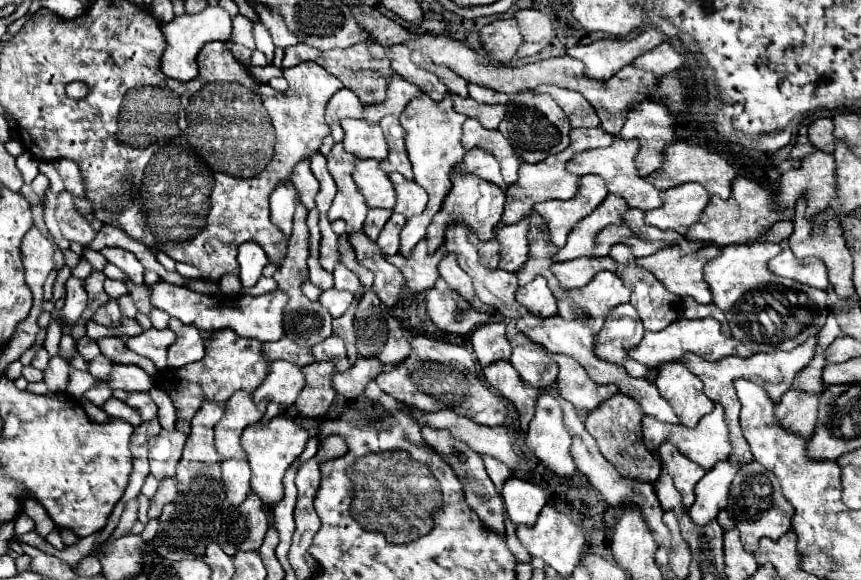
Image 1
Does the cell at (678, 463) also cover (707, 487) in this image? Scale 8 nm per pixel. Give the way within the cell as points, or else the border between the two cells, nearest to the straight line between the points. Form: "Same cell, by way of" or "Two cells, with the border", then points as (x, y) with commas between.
Two cells, with the border (689, 508), (691, 507), (691, 505), (693, 505), (696, 499), (696, 495), (694, 492), (695, 485), (703, 478), (703, 475), (705, 475), (706, 471)

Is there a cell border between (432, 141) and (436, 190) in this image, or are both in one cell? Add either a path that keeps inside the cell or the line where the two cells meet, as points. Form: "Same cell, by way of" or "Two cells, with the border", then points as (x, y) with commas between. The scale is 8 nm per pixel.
Same cell, by way of (434, 166)

